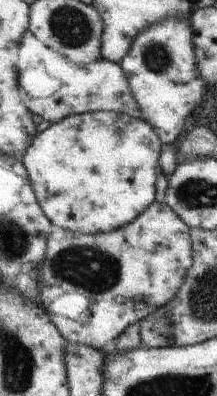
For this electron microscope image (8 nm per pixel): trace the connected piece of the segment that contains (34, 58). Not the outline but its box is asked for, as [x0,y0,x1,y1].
[16,29,143,124]

